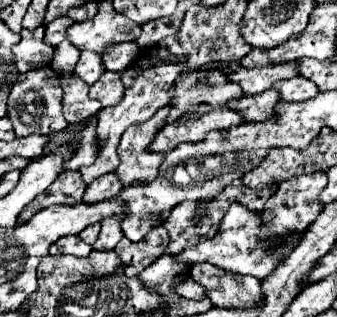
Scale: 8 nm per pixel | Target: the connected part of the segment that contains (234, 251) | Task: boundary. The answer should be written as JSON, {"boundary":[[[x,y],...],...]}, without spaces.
{"boundary":[[[233,203],[229,207],[229,211],[225,213],[221,225],[219,225],[219,233],[213,239],[209,239],[205,243],[199,243],[197,247],[187,247],[185,251],[181,251],[175,257],[181,263],[189,265],[189,267],[195,265],[195,263],[211,263],[211,265],[221,267],[221,269],[227,269],[231,273],[253,275],[257,279],[265,279],[281,263],[281,259],[285,259],[285,255],[289,255],[289,251],[293,251],[293,247],[297,247],[299,241],[295,237],[289,237],[289,239],[285,239],[285,243],[279,241],[275,251],[267,251],[265,249],[267,241],[259,241],[257,239],[261,227],[263,227],[261,225],[261,215],[255,215],[249,209],[245,209],[243,205]]]}

